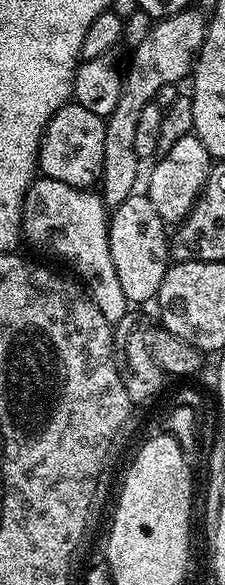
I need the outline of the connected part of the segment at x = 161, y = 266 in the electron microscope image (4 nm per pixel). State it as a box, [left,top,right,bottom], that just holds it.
[108,194,170,306]

